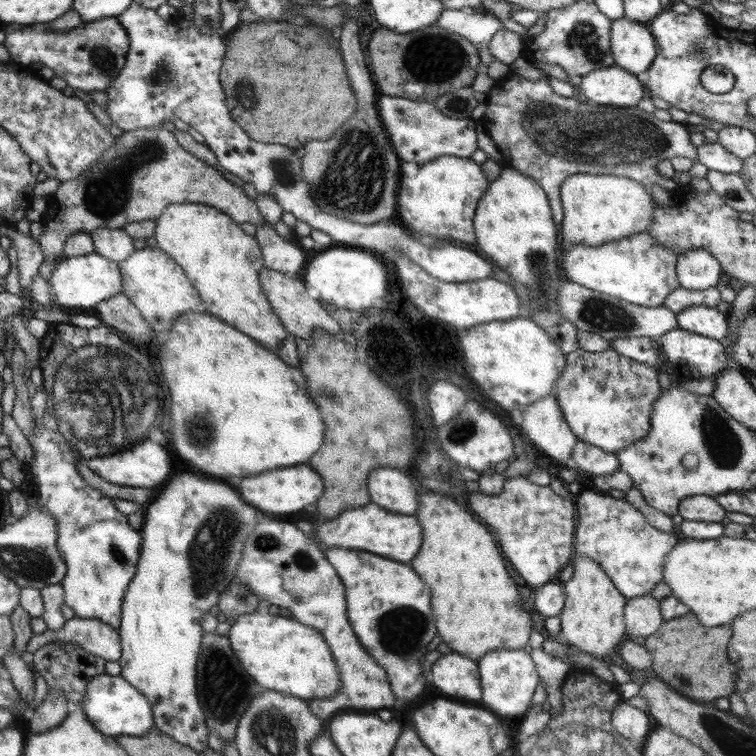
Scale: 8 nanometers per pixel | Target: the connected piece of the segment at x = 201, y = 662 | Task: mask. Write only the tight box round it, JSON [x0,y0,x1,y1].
[195,632,263,742]

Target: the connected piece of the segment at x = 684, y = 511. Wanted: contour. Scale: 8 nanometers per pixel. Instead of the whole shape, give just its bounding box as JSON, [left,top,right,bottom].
[677,495,726,523]

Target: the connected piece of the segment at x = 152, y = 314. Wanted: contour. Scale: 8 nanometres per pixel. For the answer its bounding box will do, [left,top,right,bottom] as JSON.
[118,246,201,336]

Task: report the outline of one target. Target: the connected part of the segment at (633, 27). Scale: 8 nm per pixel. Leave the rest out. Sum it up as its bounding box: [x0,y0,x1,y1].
[610,17,656,75]

